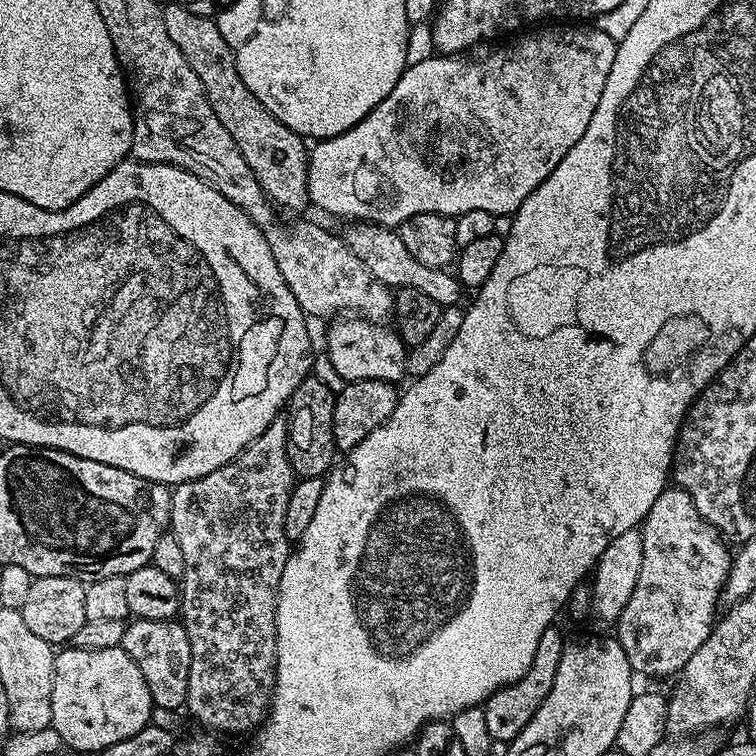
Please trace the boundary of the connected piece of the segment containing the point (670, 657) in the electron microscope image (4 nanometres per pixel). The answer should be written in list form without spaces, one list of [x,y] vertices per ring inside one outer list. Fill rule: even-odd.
[[[669,486],[658,494],[654,506],[650,506],[650,514],[646,514],[642,525],[642,570],[638,573],[638,586],[634,586],[634,594],[630,594],[630,602],[626,602],[626,610],[614,621],[614,635],[619,640],[622,650],[626,650],[626,658],[630,658],[633,673],[644,676],[675,677],[690,662],[694,650],[706,642],[712,633],[712,625],[718,619],[716,607],[721,607],[724,583],[732,565],[733,553],[728,552],[719,532],[694,506],[690,494],[686,490]]]

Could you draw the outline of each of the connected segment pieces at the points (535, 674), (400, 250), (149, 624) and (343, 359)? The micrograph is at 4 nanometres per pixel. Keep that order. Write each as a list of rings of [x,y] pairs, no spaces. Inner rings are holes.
[[[559,627],[547,628],[538,638],[538,650],[534,650],[534,662],[530,662],[530,670],[522,674],[512,684],[499,688],[493,696],[484,701],[482,707],[486,714],[486,730],[490,730],[490,738],[494,742],[510,742],[522,730],[526,730],[526,722],[538,714],[538,706],[546,702],[546,694],[550,694],[550,686],[554,686],[554,674],[558,674],[558,662],[562,662],[562,654],[566,647],[566,639],[558,630]]]
[[[356,222],[351,225],[352,229],[346,232],[348,245],[358,254],[358,258],[378,278],[380,284],[386,284],[389,288],[417,288],[422,294],[430,294],[434,302],[442,306],[456,306],[461,303],[460,292],[462,285],[455,275],[448,270],[437,270],[428,268],[422,262],[416,260],[410,254],[406,245],[402,242],[399,231],[383,228],[381,224],[370,224],[367,222]]]
[[[133,619],[124,625],[120,647],[134,658],[134,666],[142,670],[142,678],[146,678],[150,698],[157,709],[185,707],[190,682],[190,638],[186,638],[186,630],[179,619]]]
[[[340,318],[332,323],[336,322],[337,324],[332,324],[328,328],[326,355],[328,361],[334,366],[334,370],[338,370],[338,374],[342,374],[342,378],[346,382],[350,380],[377,380],[387,384],[396,384],[400,382],[400,379],[405,379],[408,371],[408,348],[395,330],[383,323],[363,318]]]

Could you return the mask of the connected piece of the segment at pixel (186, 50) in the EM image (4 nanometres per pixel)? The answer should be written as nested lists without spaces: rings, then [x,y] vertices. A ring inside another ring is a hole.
[[[178,2],[165,3],[163,10],[170,42],[182,50],[182,58],[190,62],[190,70],[198,74],[198,82],[202,82],[202,90],[214,114],[218,114],[218,122],[226,126],[230,138],[234,138],[234,146],[242,150],[242,158],[246,158],[250,170],[254,170],[254,178],[258,178],[262,190],[277,209],[296,212],[292,214],[303,213],[300,211],[307,206],[310,197],[310,148],[305,137],[278,122],[278,118],[274,118],[274,114],[250,94],[246,82],[242,82],[238,74],[234,54],[230,46],[226,46],[226,38],[222,38],[222,30],[218,30],[212,16],[194,14],[194,10],[186,10],[186,6]]]

